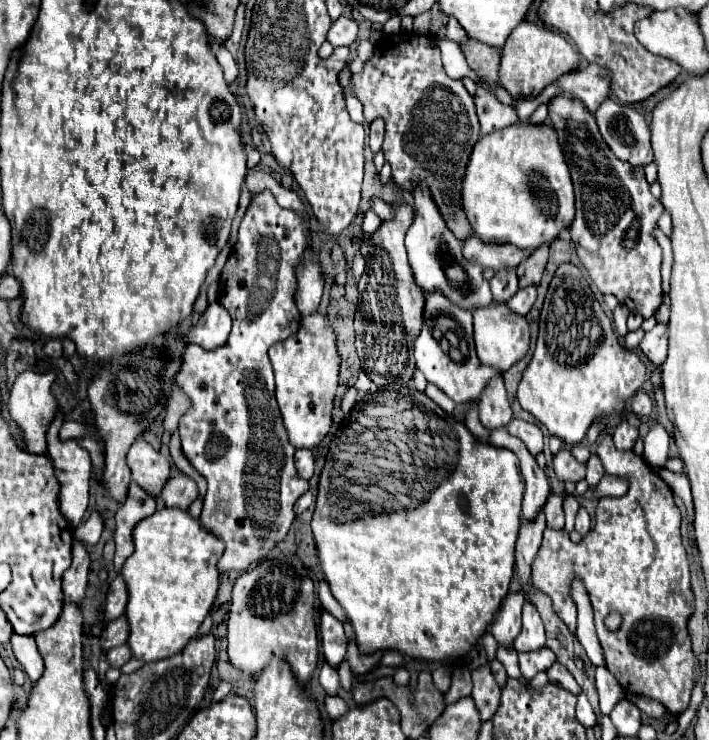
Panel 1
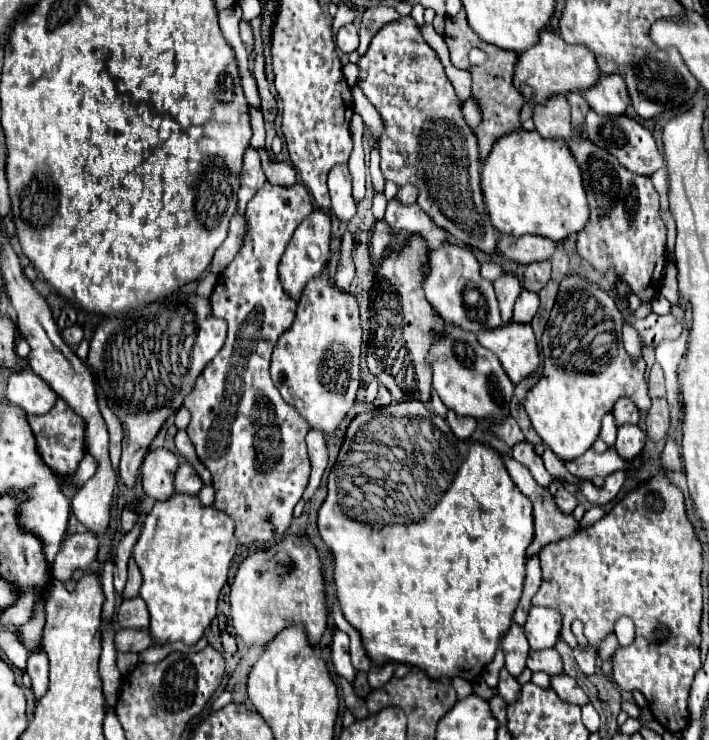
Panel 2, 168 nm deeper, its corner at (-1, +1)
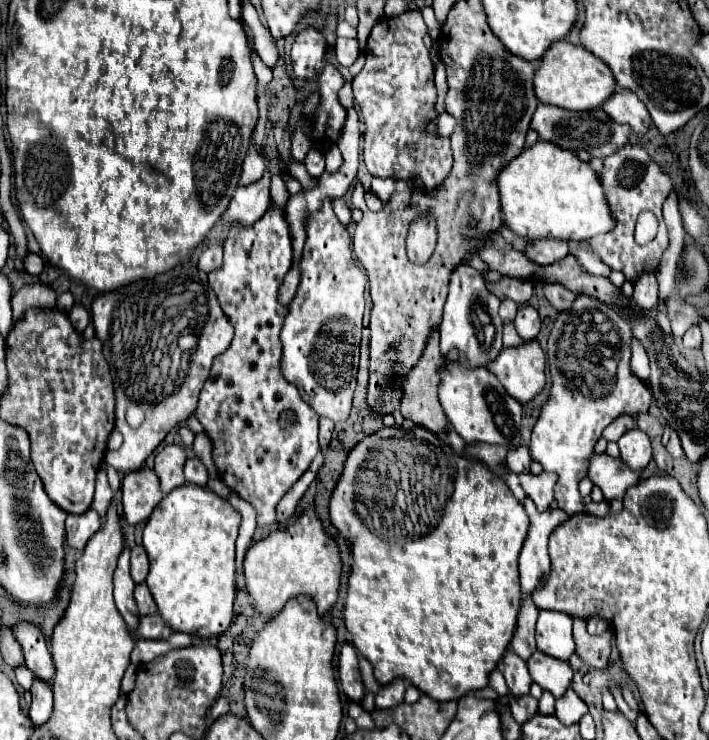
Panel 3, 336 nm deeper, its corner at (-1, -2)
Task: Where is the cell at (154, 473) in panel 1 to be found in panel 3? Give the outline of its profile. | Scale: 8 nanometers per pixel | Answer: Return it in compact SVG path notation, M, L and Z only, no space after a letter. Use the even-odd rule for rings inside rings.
M166 445L162 451L158 451L154 459L154 473L160 479L160 489L164 493L170 493L172 489L184 485L184 461L186 453L180 445Z

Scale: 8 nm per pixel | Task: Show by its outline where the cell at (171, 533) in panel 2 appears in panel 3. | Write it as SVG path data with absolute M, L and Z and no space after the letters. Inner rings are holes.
M180 485L178 489L164 495L158 507L146 521L142 531L142 545L150 559L150 573L146 585L156 601L158 613L174 633L188 633L196 639L208 641L230 625L232 621L232 603L236 595L234 581L234 545L238 537L240 513L208 487L198 485Z

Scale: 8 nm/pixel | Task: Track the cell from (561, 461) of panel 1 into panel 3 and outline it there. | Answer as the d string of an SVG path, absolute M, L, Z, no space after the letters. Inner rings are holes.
M592 453L586 477L602 489L608 501L612 501L622 499L626 489L638 483L640 473L634 473L626 463L610 457L608 453Z

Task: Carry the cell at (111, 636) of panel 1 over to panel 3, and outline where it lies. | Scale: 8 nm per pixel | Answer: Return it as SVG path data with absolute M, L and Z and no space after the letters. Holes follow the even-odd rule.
M142 583L134 589L134 599L136 599L136 605L138 605L138 613L142 617L156 613L156 605L154 605L154 599L150 597L150 591L146 589L146 583Z

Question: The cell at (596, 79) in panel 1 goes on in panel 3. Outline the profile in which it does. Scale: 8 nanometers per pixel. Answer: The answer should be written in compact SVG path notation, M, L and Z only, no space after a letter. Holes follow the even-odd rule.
M628 89L614 91L612 97L608 97L602 105L602 109L618 123L626 123L632 127L634 133L644 133L650 127L650 115L646 113L646 107L642 101L630 93Z

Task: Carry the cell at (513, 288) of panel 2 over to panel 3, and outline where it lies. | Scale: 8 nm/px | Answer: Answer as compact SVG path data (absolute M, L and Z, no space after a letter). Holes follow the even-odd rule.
M512 321L504 323L504 335L502 337L504 337L504 345L520 345L522 343L522 337L518 335L518 331L516 331Z

